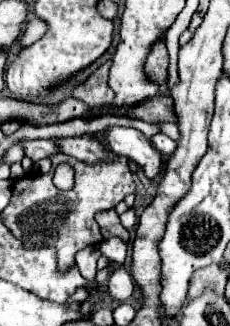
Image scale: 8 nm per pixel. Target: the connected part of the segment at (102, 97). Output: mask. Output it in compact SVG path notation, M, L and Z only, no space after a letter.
M110 61L104 63L96 73L92 73L86 83L82 83L80 87L74 89L74 97L80 99L82 103L86 103L90 109L96 109L96 107L104 107L104 105L110 105L112 103L112 95L110 93L110 87L108 87L108 69L110 69Z

